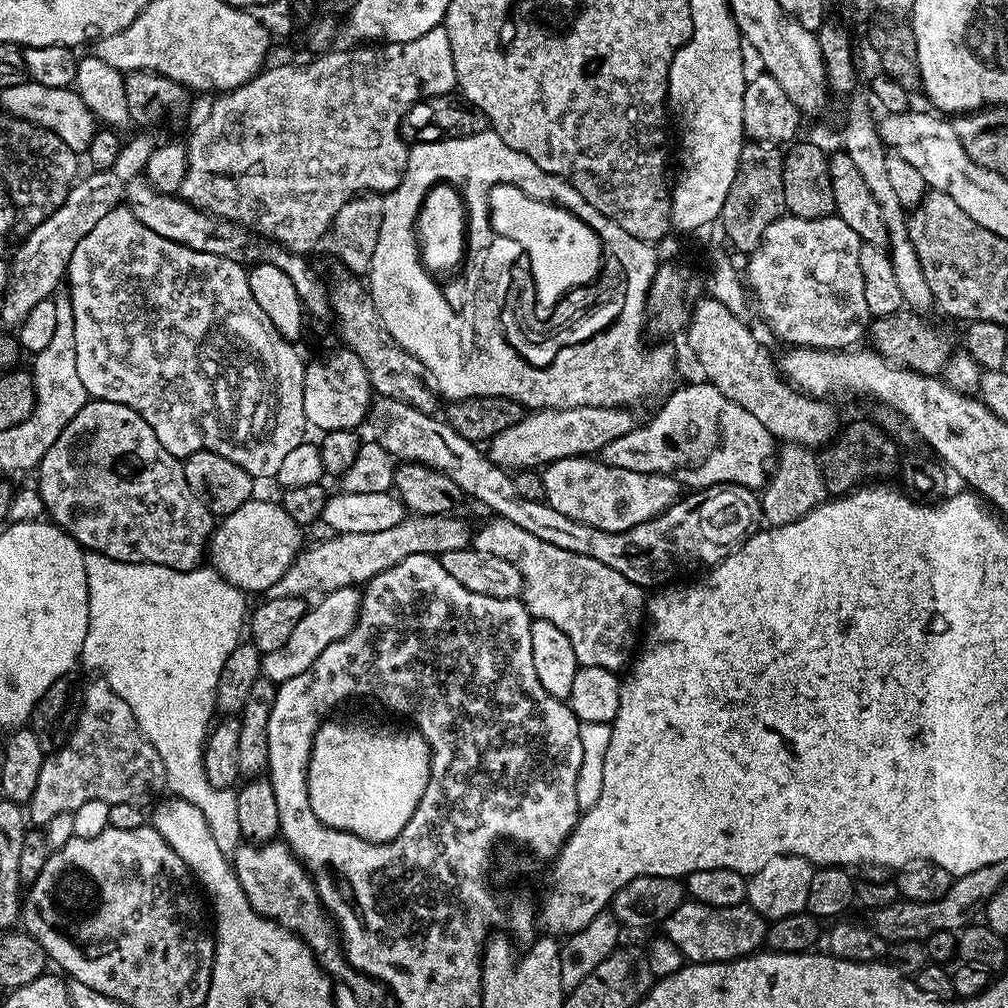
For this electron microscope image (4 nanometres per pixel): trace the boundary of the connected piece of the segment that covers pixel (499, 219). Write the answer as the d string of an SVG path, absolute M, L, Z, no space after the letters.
M496 184L486 195L493 230L504 237L517 240L526 250L531 262L534 262L534 240L540 238L542 218L542 280L537 279L532 285L534 298L540 309L551 311L570 290L589 285L597 279L604 260L600 237L576 215L556 204L534 199L521 188L509 184Z

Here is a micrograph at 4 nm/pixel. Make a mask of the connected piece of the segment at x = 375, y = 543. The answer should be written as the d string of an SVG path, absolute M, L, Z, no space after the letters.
M408 514L405 515L402 522L398 522L398 526L390 526L390 530L378 530L378 534L346 534L341 532L329 535L329 540L324 540L321 544L314 545L313 548L305 547L300 555L296 557L296 561L290 566L290 570L286 570L286 574L282 574L282 578L278 578L278 582L274 582L274 586L268 588L267 595L271 598L286 598L287 596L307 597L309 595L308 592L327 594L339 588L363 586L369 580L373 580L378 574L382 574L382 570L390 570L390 566L398 566L398 562L410 558L410 554L436 556L446 550L467 548L471 545L474 532L471 527L468 529L466 521L459 520L458 517L459 515L456 514L447 516Z

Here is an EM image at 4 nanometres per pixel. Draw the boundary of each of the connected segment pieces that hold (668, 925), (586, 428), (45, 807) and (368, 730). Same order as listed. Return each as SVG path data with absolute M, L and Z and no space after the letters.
M685 902L678 906L678 910L674 910L674 914L670 914L667 920L662 925L663 935L670 938L670 942L674 942L674 946L678 946L678 950L682 950L685 961L694 964L724 964L727 960L742 960L746 956L751 956L764 944L764 935L768 929L769 921L765 920L763 916L760 916L756 911L745 902L738 906L726 906L725 908L714 908L712 906L706 906L705 904L698 904L695 902Z
M570 406L542 408L529 411L514 426L506 426L502 434L487 441L486 455L505 470L540 470L562 458L592 456L610 446L614 438L630 434L638 426L638 419L627 407Z
M93 681L85 686L84 696L82 692L82 703L68 741L55 752L47 753L42 762L38 786L34 786L34 794L26 805L27 819L33 825L45 826L55 815L76 812L78 806L95 800L109 805L130 802L148 806L161 795L160 791L165 791L162 758L158 758L158 750L142 734L134 710L110 690L106 681Z
M328 718L321 723L312 743L312 753L308 763L308 801L310 802L310 810L314 810L314 814L327 828L336 828L340 832L353 832L358 838L369 840L372 844L384 844L387 840L393 840L398 834L402 834L406 822L410 822L414 810L420 805L422 794L426 790L428 780L432 777L432 749L428 747L423 736L415 730L403 732L400 728L375 728L372 724L343 724L340 720L332 719L336 718Z

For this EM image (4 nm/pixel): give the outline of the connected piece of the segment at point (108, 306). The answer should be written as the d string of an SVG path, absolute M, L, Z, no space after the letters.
M121 206L110 210L106 218L98 218L98 226L94 226L94 230L90 230L90 234L78 242L68 263L66 295L74 314L74 354L78 362L78 378L82 378L82 386L86 386L91 399L118 402L142 414L142 418L146 418L146 426L154 430L158 442L162 442L170 454L183 458L205 448L214 454L222 454L222 458L230 458L230 462L242 466L242 470L254 478L274 478L290 450L306 440L304 428L307 429L309 423L302 406L306 360L296 353L297 345L293 341L282 338L282 334L274 330L274 322L270 322L262 306L254 302L254 294L250 294L248 273L249 269L245 265L230 258L190 250L178 242L170 242L170 238L154 234L153 230L138 222L129 207Z

